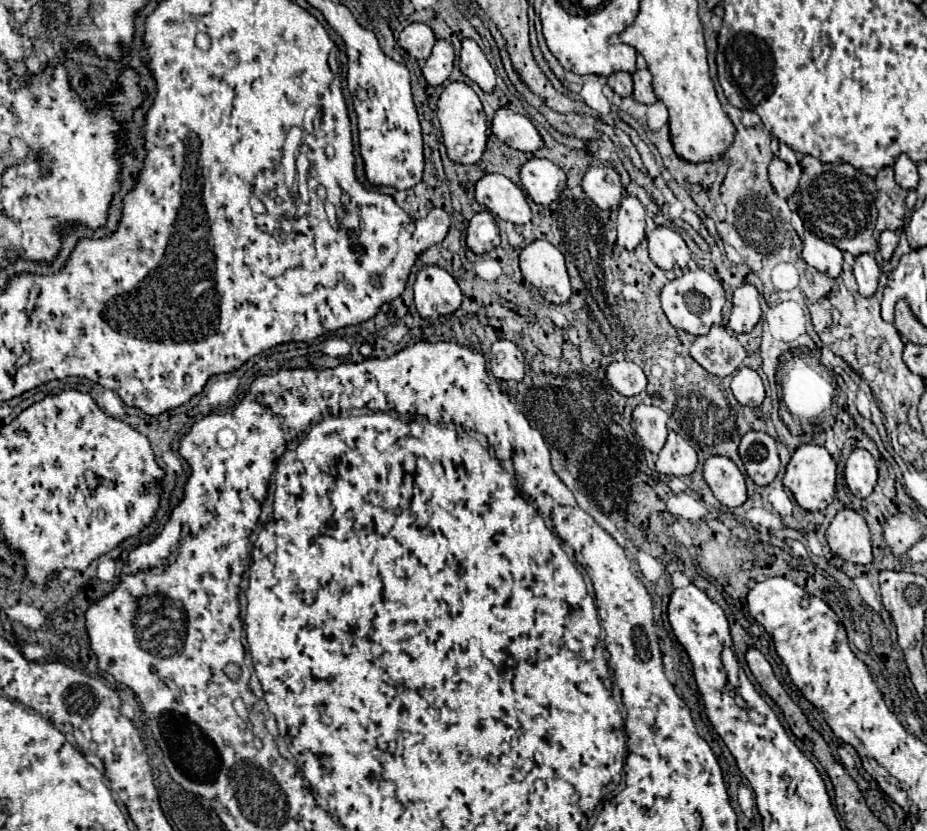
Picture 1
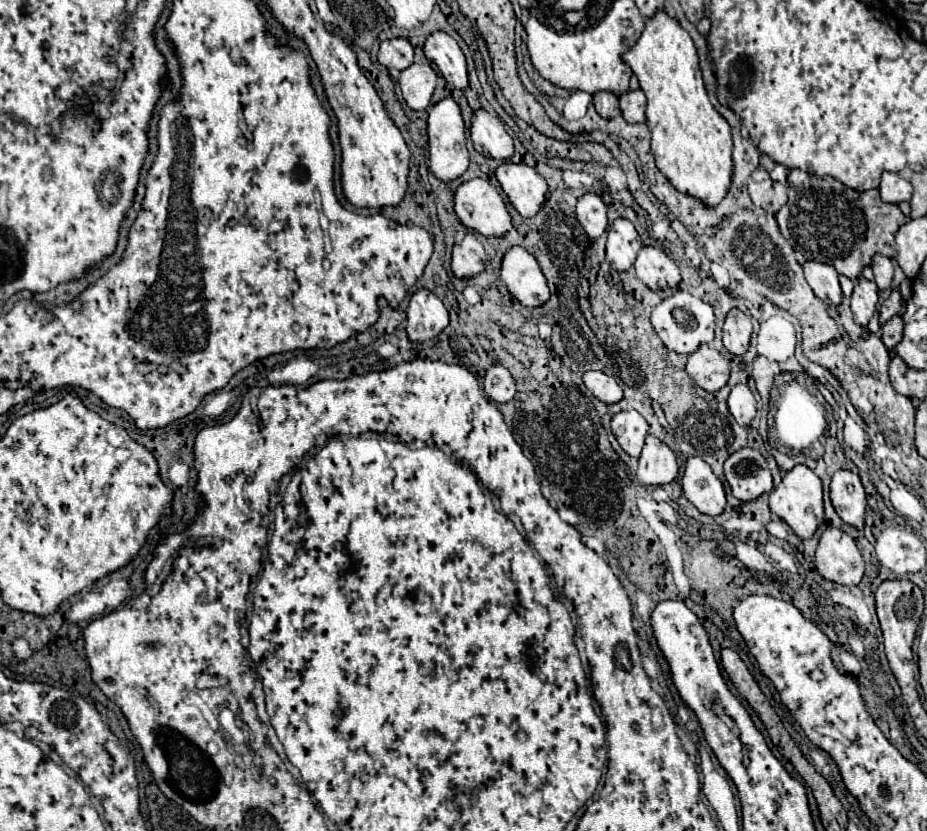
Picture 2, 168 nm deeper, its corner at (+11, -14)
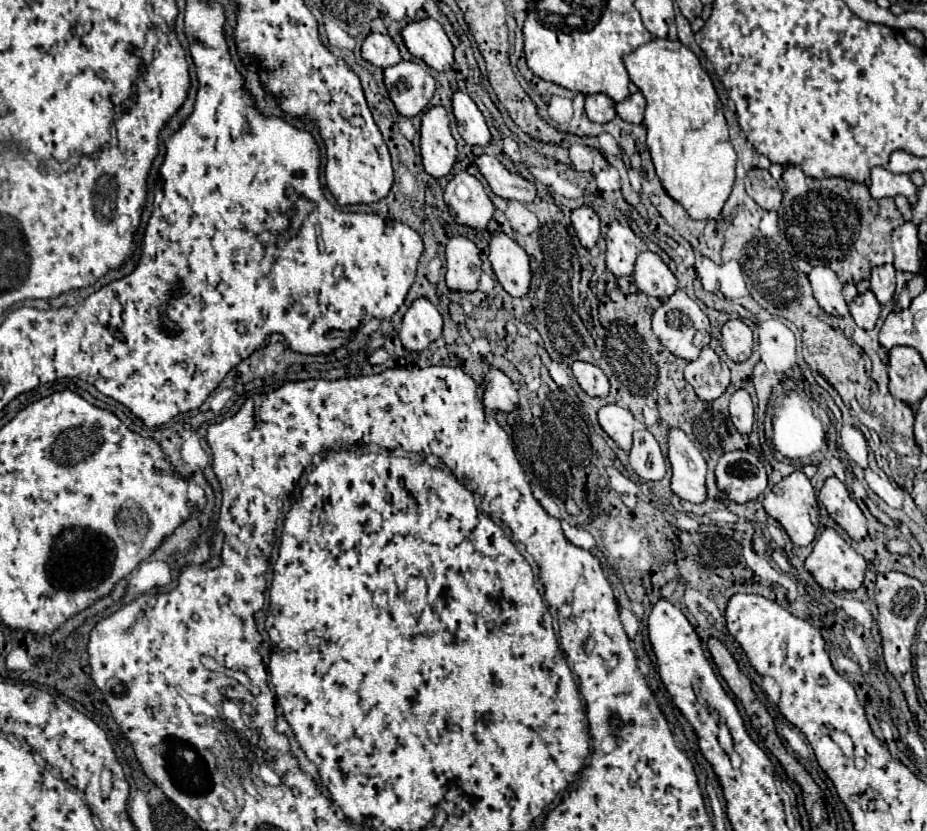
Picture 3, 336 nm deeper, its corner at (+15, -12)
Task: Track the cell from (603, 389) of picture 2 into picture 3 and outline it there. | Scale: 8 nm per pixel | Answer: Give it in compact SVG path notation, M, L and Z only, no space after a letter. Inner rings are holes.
M574 362L572 372L574 372L574 378L578 380L580 388L588 396L606 396L608 394L610 382L598 366L594 366L590 362Z

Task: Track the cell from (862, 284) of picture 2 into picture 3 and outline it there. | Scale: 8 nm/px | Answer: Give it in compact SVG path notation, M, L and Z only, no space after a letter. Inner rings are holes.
M868 290L866 294L858 294L854 298L854 302L850 304L850 316L854 318L854 322L864 328L864 330L872 330L876 326L876 320L880 316L880 302L876 300L876 296Z

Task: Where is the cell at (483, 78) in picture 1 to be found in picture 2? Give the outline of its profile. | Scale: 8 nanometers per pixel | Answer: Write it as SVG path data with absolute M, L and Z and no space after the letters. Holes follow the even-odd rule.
M436 32L426 38L424 54L428 60L432 60L446 82L458 90L466 90L468 84L468 64L466 58L454 38L450 38L446 32Z

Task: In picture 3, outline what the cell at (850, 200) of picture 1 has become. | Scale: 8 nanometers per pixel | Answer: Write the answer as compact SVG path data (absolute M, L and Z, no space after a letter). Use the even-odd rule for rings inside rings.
M786 166L780 188L784 194L778 208L780 230L798 258L834 270L842 284L858 284L870 278L872 268L892 262L890 236L904 224L894 198L874 200L864 184L846 178L814 180L798 166Z

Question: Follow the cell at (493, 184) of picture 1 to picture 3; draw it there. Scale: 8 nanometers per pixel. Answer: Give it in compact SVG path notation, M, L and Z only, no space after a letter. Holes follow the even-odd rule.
M458 172L444 190L444 202L458 224L472 228L486 228L494 214L494 204L490 202L484 186L468 172Z

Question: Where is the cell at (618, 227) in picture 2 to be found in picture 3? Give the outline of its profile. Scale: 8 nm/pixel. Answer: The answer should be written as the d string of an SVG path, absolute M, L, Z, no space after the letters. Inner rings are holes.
M620 222L610 224L606 246L606 268L614 276L630 276L638 254L646 252L646 244L632 232L630 226L622 226Z

